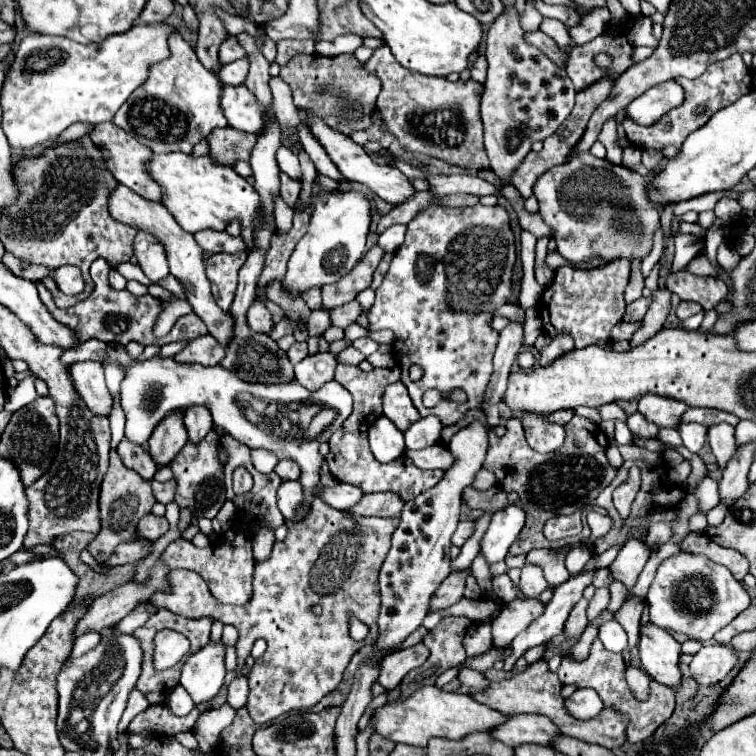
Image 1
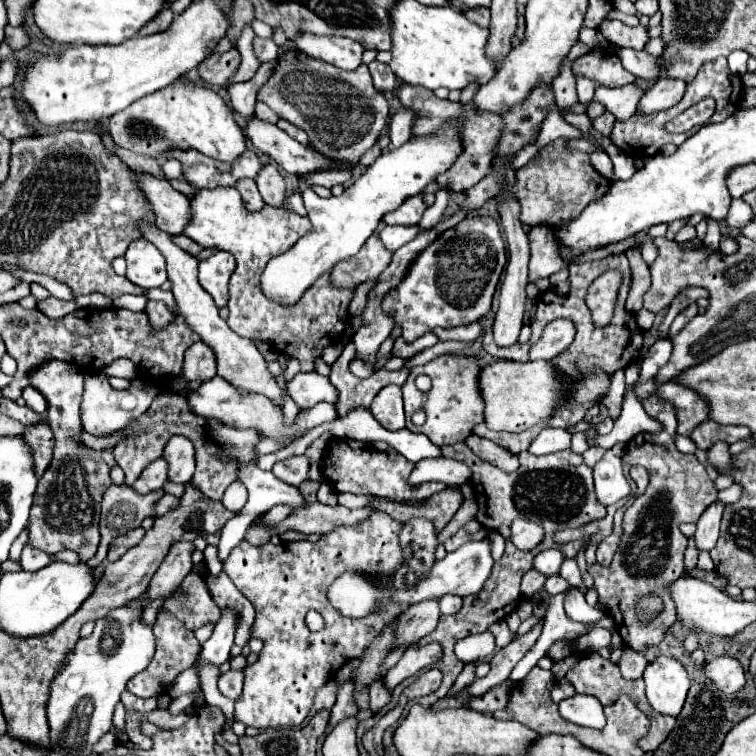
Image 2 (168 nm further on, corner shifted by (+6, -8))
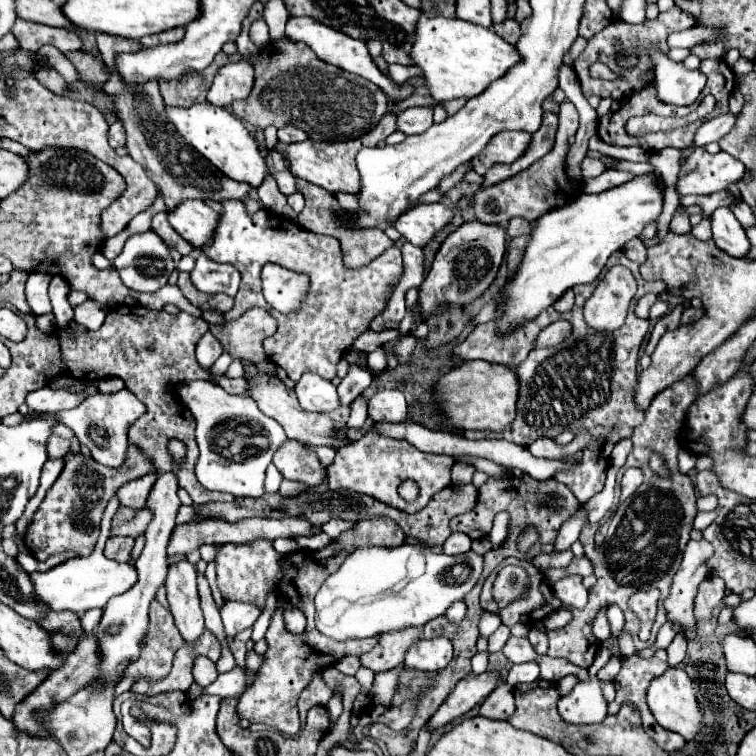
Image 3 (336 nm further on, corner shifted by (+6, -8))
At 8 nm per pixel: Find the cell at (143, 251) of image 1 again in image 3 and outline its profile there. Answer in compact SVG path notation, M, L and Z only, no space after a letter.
M146 231L146 233L132 235L124 243L122 253L114 259L114 269L118 271L122 283L128 289L152 293L152 291L162 289L168 283L168 277L174 271L174 263L172 263L172 257L170 257L168 249L166 249L166 243L154 231Z

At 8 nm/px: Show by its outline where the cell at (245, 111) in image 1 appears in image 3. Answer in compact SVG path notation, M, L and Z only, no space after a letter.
M384 115L382 121L370 133L362 135L360 139L352 139L352 141L344 141L344 143L320 143L320 141L312 141L312 139L306 139L302 143L280 143L280 141L276 141L274 151L278 151L288 161L288 169L292 171L294 177L300 177L304 181L320 185L330 193L338 193L338 191L358 193L360 175L356 171L356 153L362 147L376 147L380 141L384 141L394 131L396 131L396 117Z

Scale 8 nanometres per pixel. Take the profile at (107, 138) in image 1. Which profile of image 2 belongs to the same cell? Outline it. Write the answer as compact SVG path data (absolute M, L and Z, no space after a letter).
M132 175L138 187L144 191L148 203L156 213L156 225L170 233L178 235L190 221L190 199L176 191L168 181L156 179L152 175Z

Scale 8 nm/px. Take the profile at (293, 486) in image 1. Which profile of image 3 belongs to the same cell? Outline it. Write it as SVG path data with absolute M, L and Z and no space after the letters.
M318 533L318 535L310 535L310 537L298 537L296 543L302 547L302 549L308 549L308 551L316 551L324 545L328 545L332 539L326 535L326 533Z

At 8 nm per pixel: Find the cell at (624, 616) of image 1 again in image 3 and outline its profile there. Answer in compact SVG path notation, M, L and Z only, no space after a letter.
M613 656L600 671L598 671L598 679L604 679L604 681L612 681L620 671L620 657Z

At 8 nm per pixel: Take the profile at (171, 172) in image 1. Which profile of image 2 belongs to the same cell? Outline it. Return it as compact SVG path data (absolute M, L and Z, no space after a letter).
M216 187L212 191L198 191L198 195L194 199L190 199L192 203L192 219L188 223L188 227L184 229L184 233L194 239L198 245L202 245L204 249L218 249L218 251L228 251L236 257L236 271L234 271L234 279L232 279L232 291L230 291L230 301L228 301L228 325L232 331L236 331L238 335L246 337L246 339L260 339L270 343L274 349L278 349L282 355L286 355L288 359L298 359L300 361L300 371L314 371L314 361L322 357L322 351L326 347L330 347L334 343L334 339L344 331L346 321L348 321L348 307L350 301L354 297L354 289L340 289L334 287L330 281L330 273L324 273L320 279L316 279L316 287L310 287L304 295L304 299L300 299L300 303L296 307L280 307L268 299L264 299L264 293L260 291L260 273L264 271L266 263L276 257L286 253L288 249L292 249L296 245L296 241L304 235L308 235L312 231L312 225L306 217L300 219L300 215L290 213L282 207L270 207L264 205L260 211L248 211L242 203L242 197L238 193L236 187Z

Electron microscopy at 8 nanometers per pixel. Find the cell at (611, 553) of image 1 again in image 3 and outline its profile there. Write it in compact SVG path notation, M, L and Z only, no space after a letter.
M527 662L522 664L514 664L510 671L508 671L508 677L506 681L510 685L518 685L521 683L532 683L539 679L540 668L535 662Z

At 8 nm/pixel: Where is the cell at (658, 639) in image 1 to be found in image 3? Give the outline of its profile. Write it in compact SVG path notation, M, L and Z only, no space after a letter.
M668 667L664 671L664 675L652 679L648 693L646 693L646 699L648 699L648 707L650 707L652 715L656 717L656 721L662 727L666 727L668 731L676 731L684 739L694 739L694 735L700 731L702 713L700 713L700 707L696 703L696 695L694 695L690 677L682 667Z

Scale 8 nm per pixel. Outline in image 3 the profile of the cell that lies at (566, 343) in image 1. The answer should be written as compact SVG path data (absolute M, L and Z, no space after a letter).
M560 319L550 323L546 329L540 331L540 335L534 341L534 349L548 349L548 347L556 347L556 343L562 343L564 339L568 339L568 335L572 333L572 327L568 321Z

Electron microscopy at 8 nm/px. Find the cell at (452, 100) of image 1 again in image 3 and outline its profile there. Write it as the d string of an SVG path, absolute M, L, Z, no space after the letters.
M500 131L488 141L488 147L484 147L484 151L470 161L470 165L478 175L484 175L494 163L510 165L524 153L528 141L528 131Z

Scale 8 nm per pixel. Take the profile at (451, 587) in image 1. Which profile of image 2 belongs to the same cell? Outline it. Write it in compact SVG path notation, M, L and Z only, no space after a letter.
M438 601L432 603L418 603L416 607L408 607L402 615L400 621L396 623L396 643L394 649L398 647L412 647L416 645L422 637L426 637L438 623L440 617L440 609L438 609Z

